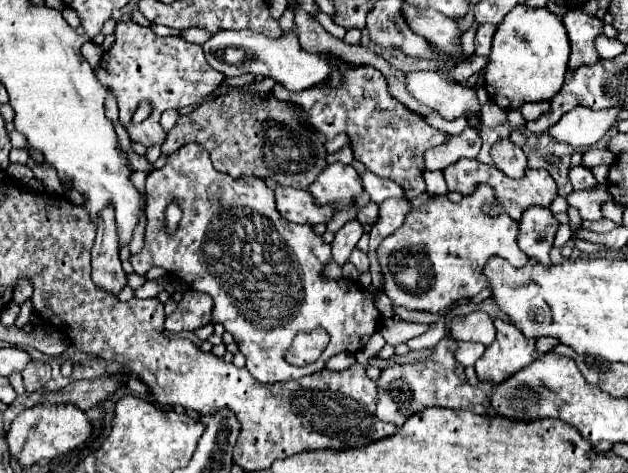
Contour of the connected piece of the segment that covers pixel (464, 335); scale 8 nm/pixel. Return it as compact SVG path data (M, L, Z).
M481 310L471 312L465 318L455 318L451 324L451 336L455 340L481 342L483 346L489 346L495 340L493 318Z

